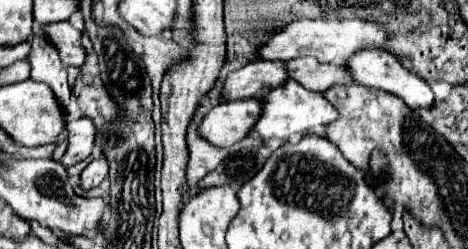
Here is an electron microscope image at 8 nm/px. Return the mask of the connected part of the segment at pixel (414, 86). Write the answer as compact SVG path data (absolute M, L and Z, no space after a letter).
M385 48L361 50L349 62L345 62L345 68L347 68L353 82L357 82L361 86L373 86L373 88L381 88L385 92L391 92L391 94L399 96L413 110L419 110L423 106L431 106L433 100L435 100L435 96L433 96L431 88L427 86L427 82L421 80L419 76L411 74L407 68L403 68L403 64L397 60L397 56L391 54Z

